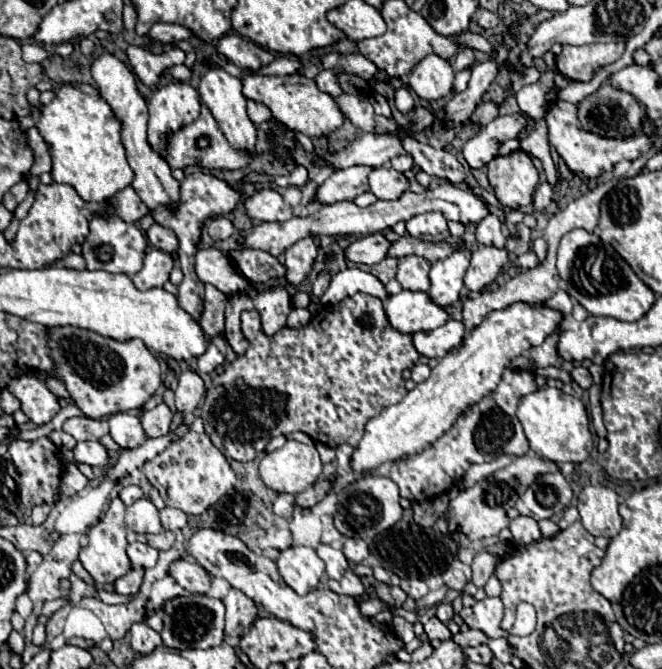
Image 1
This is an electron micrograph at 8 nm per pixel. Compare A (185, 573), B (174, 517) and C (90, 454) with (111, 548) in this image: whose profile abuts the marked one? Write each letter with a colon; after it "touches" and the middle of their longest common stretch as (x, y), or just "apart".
A: apart
B: apart
C: apart

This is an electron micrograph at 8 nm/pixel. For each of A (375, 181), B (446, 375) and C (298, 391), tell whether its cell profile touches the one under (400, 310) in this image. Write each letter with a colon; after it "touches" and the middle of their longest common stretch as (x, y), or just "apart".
A: apart
B: apart
C: touches (389, 325)

